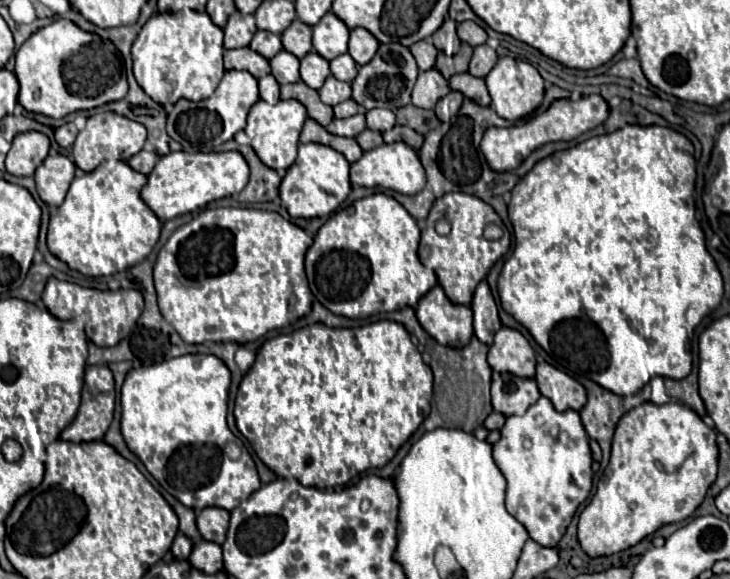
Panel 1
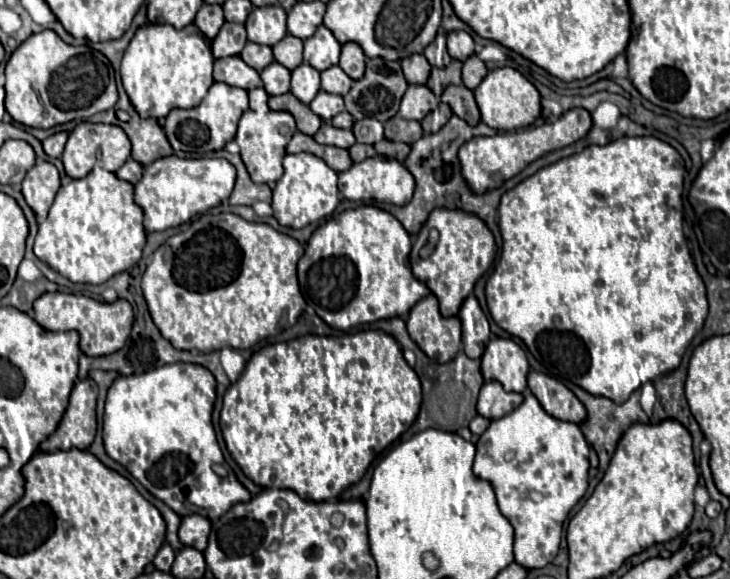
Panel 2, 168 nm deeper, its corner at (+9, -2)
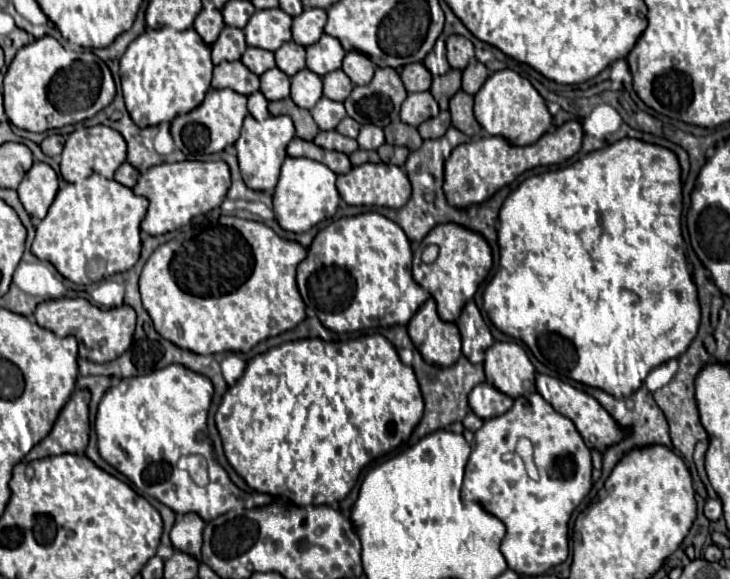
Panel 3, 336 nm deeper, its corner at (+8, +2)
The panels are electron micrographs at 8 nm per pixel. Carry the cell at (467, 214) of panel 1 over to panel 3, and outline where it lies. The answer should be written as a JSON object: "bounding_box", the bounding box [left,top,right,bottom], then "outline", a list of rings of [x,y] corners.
{"bounding_box":[413,223,493,321],"outline":[[[439,223],[435,225],[425,239],[423,245],[435,243],[439,247],[439,257],[433,263],[423,263],[419,257],[413,261],[413,277],[415,281],[431,293],[431,297],[437,301],[437,313],[443,321],[455,321],[463,309],[463,305],[475,295],[479,283],[487,277],[493,257],[491,247],[485,241],[485,237],[477,231],[471,231],[457,223]]]}

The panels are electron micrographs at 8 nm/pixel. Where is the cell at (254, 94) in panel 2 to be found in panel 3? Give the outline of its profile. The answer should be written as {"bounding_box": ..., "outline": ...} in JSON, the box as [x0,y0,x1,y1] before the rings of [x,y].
{"bounding_box":[249,91,269,121],"outline":[[[255,91],[249,95],[249,113],[257,119],[257,121],[263,121],[269,117],[269,111],[267,111],[267,99],[261,91]]]}

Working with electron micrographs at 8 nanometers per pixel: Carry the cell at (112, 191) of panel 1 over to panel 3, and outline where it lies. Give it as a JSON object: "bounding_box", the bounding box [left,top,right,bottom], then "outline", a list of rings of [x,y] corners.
{"bounding_box":[33,173,147,283],"outline":[[[93,173],[81,183],[67,183],[59,189],[47,217],[37,225],[33,255],[51,261],[55,269],[73,283],[95,283],[101,277],[131,269],[141,253],[141,221],[147,211],[147,199],[137,197],[133,189]]]}

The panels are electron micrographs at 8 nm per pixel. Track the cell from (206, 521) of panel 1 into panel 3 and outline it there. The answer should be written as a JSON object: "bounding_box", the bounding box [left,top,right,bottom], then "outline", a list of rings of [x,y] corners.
{"bounding_box":[171,513,203,557],"outline":[[[185,513],[177,519],[171,529],[171,543],[175,549],[191,553],[193,557],[201,557],[201,541],[203,541],[203,519],[197,513]]]}

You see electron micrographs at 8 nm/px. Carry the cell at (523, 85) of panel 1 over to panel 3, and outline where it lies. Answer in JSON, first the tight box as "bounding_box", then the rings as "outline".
{"bounding_box":[475,69,553,145],"outline":[[[501,69],[489,75],[483,87],[475,93],[475,117],[491,135],[503,135],[517,145],[529,145],[531,141],[537,141],[553,123],[545,99],[537,93],[529,79],[521,77],[513,69]]]}

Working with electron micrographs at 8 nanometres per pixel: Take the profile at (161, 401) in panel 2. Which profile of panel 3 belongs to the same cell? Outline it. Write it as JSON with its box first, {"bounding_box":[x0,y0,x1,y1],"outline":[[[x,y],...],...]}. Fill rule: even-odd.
{"bounding_box":[95,365,271,521],"outline":[[[167,365],[149,375],[121,379],[119,385],[107,389],[99,403],[95,431],[101,457],[119,469],[139,493],[155,497],[175,513],[197,513],[203,521],[211,521],[227,509],[249,509],[271,503],[269,495],[245,493],[215,461],[213,443],[207,433],[207,411],[213,397],[209,377],[195,373],[183,365]],[[181,455],[203,455],[209,461],[209,485],[199,487],[191,477],[173,477]]]}

